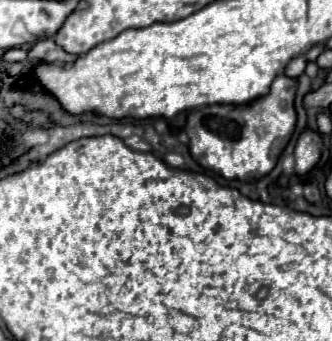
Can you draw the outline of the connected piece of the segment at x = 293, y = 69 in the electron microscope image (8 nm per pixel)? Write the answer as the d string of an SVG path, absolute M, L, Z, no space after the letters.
M297 56L297 58L293 58L289 64L287 64L287 70L285 70L285 74L289 76L289 78L299 78L303 72L305 72L305 56Z

